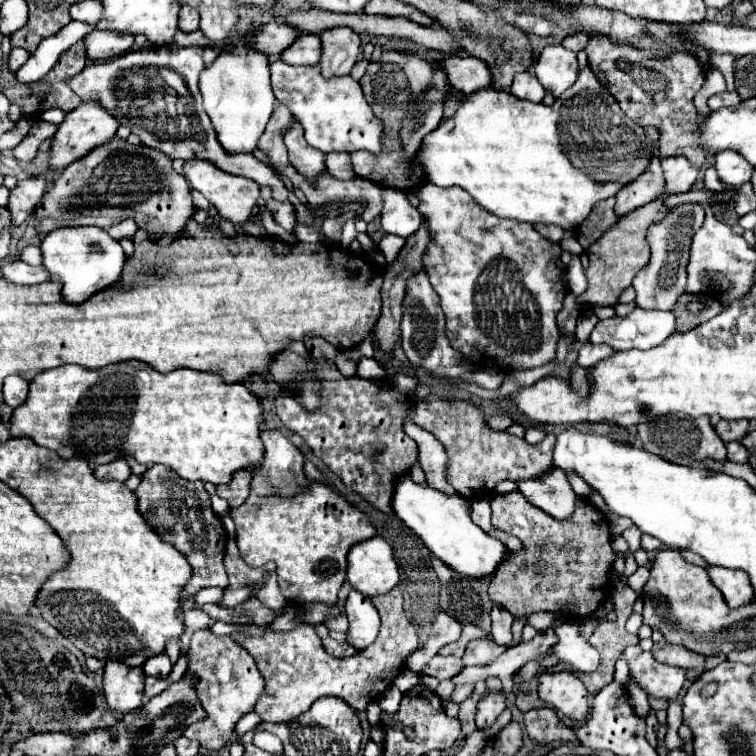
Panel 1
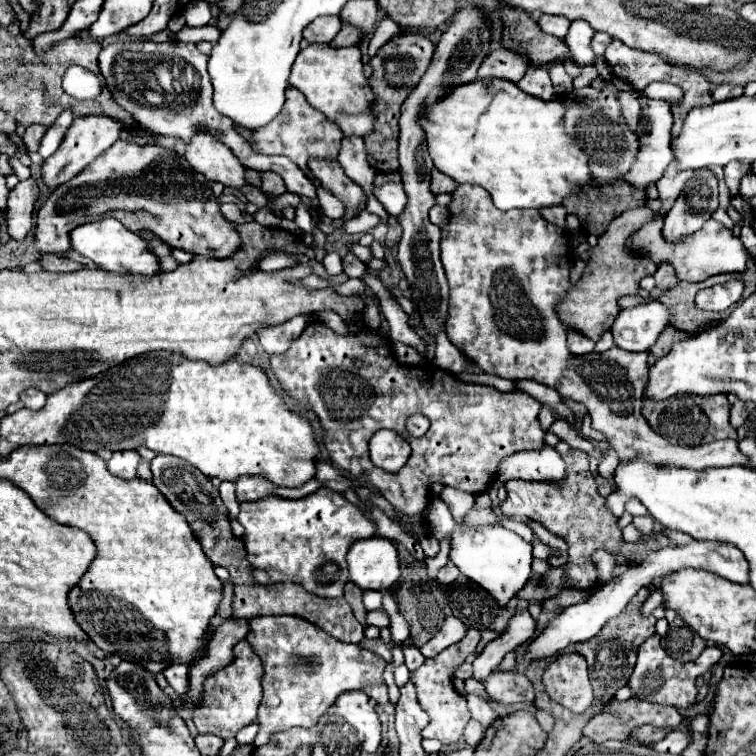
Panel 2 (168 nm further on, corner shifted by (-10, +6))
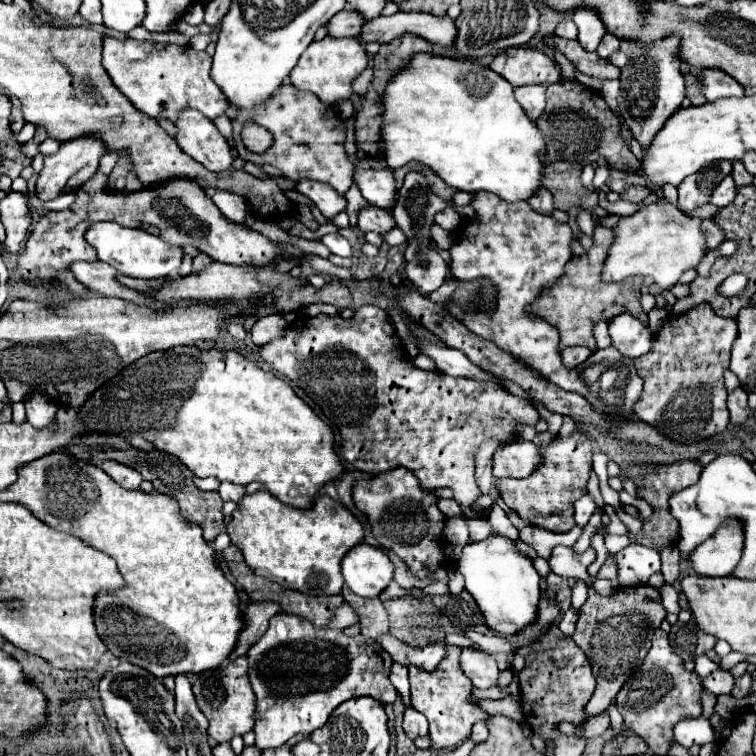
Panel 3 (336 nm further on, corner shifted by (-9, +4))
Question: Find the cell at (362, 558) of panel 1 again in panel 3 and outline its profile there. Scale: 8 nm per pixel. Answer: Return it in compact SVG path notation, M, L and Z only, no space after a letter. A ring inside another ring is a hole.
M359 543L343 557L341 573L355 595L377 597L393 579L393 563L379 547Z

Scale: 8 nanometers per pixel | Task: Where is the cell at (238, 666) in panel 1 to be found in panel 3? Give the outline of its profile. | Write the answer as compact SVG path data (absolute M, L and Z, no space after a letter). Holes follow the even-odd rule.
M237 657L235 661L229 661L225 667L203 673L193 683L193 691L197 697L199 709L209 719L209 737L213 737L217 743L231 741L235 735L243 735L253 729L255 723L255 695L249 685L247 677L247 659Z

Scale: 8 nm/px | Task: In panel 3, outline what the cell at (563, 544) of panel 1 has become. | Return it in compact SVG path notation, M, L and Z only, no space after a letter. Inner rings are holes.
M573 431L569 437L561 439L555 437L549 445L539 449L541 463L539 467L525 479L497 479L495 487L499 489L501 499L505 505L531 525L565 533L575 527L573 519L573 503L587 493L587 481L591 473L591 457L593 457L593 443L587 435Z

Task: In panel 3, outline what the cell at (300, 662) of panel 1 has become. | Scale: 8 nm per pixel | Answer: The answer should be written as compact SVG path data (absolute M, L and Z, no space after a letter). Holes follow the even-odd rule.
M343 603L339 611L335 609L331 621L327 627L315 627L311 621L299 617L299 615L289 615L289 613L279 613L275 619L271 619L267 633L247 651L249 659L249 679L253 693L257 697L257 707L255 707L255 747L261 751L271 749L271 747L281 747L285 745L293 735L311 735L315 729L323 727L331 715L331 711L341 705L343 701L351 697L373 697L381 703L393 703L397 699L397 689L387 683L387 671L371 671L369 663L369 639L361 639L361 635L347 637L343 629L347 625L355 625L359 621L359 615L349 603Z

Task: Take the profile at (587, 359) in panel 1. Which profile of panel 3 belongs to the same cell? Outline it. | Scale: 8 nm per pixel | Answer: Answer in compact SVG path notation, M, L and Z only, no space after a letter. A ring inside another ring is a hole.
M601 321L601 323L597 323L597 325L593 327L593 337L595 337L599 349L605 349L605 347L611 345L611 337L609 337L609 333L607 333L607 323L605 323L605 321Z

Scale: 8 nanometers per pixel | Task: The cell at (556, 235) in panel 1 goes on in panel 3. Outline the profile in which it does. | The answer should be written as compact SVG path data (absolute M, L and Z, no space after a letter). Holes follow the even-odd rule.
M543 185L533 193L533 197L527 199L527 203L539 211L541 215L551 215L553 211L553 197L551 197L551 191L547 191Z

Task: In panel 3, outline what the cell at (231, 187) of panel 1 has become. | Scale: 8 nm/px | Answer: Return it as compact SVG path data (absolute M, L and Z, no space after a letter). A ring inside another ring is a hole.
M195 109L179 111L175 119L177 145L209 171L225 171L233 163L231 147L217 127Z

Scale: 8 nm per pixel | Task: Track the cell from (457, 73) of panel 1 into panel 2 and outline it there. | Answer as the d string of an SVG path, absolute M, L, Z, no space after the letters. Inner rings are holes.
M496 49L490 53L480 69L478 69L478 79L508 79L512 83L518 83L520 77L528 69L528 59L520 53L512 53L508 49Z

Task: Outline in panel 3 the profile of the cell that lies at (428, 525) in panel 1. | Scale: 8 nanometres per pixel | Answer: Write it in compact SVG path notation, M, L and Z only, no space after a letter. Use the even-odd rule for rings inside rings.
M491 535L491 539L465 545L459 571L465 577L465 589L473 595L485 617L485 625L499 637L511 637L535 621L541 599L539 573L531 559L513 551L513 541L509 537Z

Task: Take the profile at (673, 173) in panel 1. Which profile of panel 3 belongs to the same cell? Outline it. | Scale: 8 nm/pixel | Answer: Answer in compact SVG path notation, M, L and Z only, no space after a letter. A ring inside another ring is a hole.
M669 201L665 205L653 203L653 205L643 207L631 217L621 217L619 223L613 227L613 233L615 233L615 239L607 253L603 273L601 273L601 281L607 281L607 283L625 281L627 277L635 277L635 275L641 275L641 277L649 275L661 289L671 289L673 285L679 283L681 273L687 269L697 269L697 265L701 263L705 255L705 235L701 231L701 219L689 219Z

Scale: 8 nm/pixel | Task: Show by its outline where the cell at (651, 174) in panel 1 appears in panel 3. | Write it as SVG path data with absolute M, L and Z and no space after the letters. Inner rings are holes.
M679 33L665 35L653 43L627 41L627 57L629 65L621 69L621 93L617 97L619 111L631 131L631 135L647 149L657 135L657 131L665 125L665 121L681 107L685 99L685 79L681 73L681 43Z

